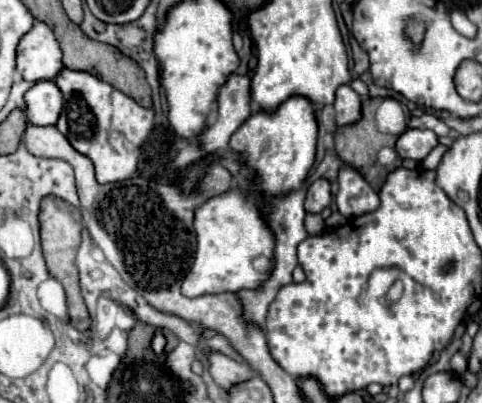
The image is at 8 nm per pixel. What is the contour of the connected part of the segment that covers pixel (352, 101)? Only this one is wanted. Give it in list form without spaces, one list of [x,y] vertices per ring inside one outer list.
[[[341,85],[335,91],[335,121],[337,121],[337,125],[351,125],[359,119],[361,119],[361,97],[349,85]]]

